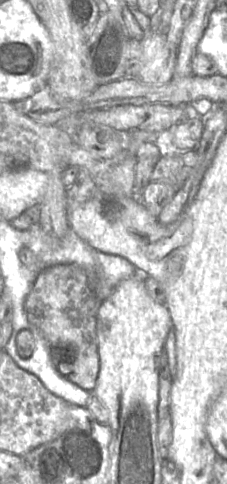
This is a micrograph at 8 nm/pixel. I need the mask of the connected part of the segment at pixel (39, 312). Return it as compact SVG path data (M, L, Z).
M59 264L42 271L34 282L25 302L29 320L41 331L48 342L53 365L66 380L94 392L100 360L97 340L97 315L102 302L108 297L100 285L98 269L82 269L77 265Z

